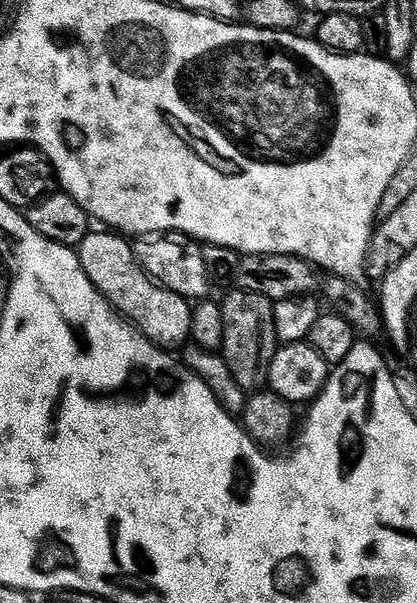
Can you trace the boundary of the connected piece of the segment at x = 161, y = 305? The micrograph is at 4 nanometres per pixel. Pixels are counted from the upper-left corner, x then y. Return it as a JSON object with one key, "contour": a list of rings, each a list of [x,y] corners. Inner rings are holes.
{"contour":[[[94,229],[84,237],[76,250],[84,273],[88,273],[88,281],[96,285],[96,289],[110,302],[117,314],[163,348],[174,349],[177,343],[187,342],[185,339],[194,327],[194,315],[190,312],[191,300],[157,283],[138,263],[127,236],[110,229]]]}

